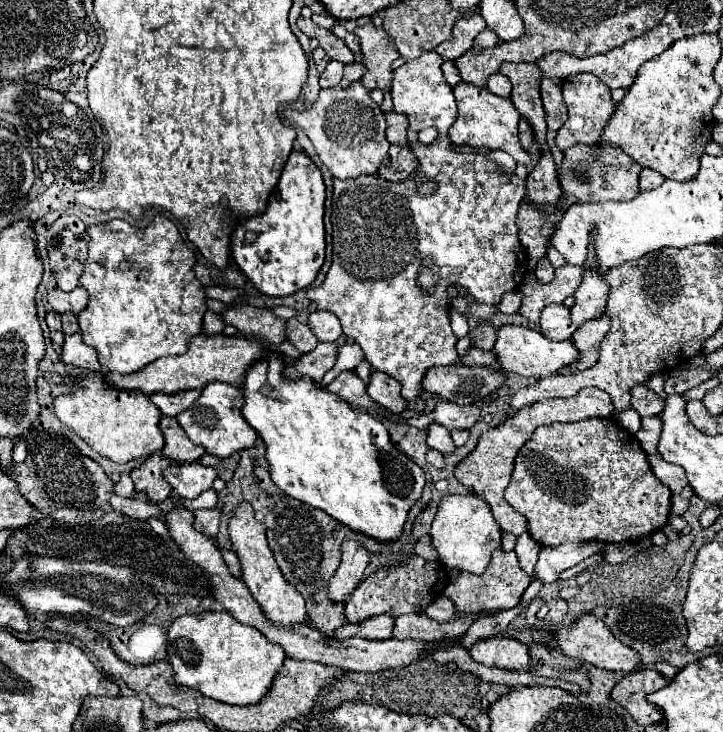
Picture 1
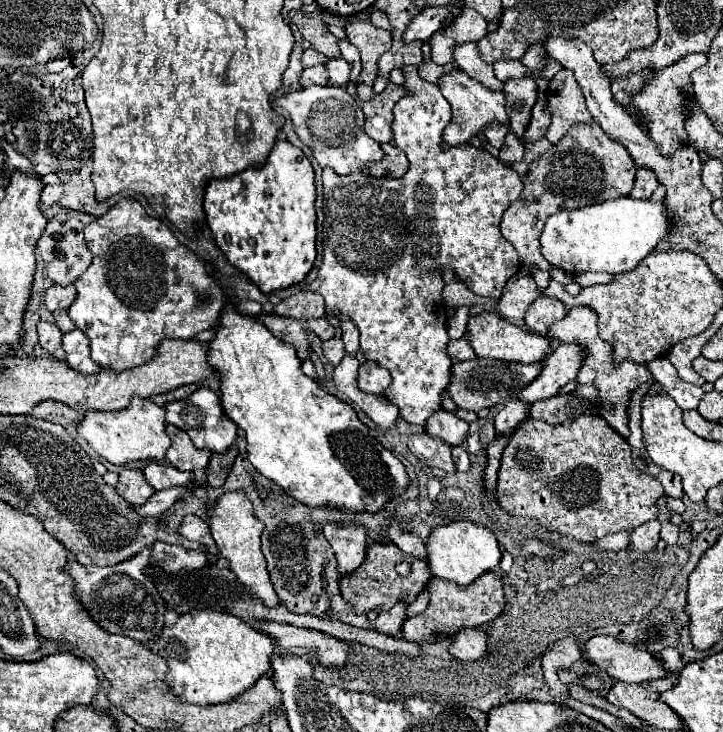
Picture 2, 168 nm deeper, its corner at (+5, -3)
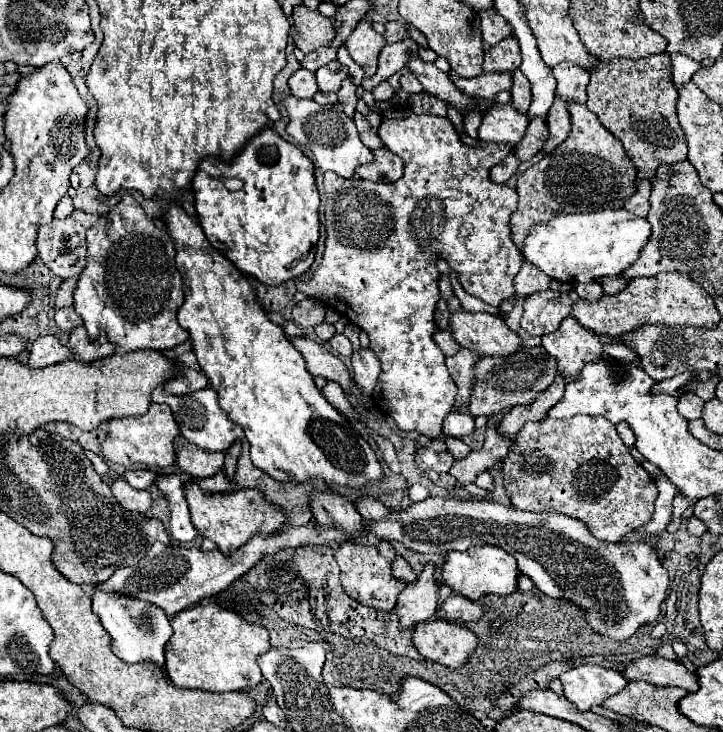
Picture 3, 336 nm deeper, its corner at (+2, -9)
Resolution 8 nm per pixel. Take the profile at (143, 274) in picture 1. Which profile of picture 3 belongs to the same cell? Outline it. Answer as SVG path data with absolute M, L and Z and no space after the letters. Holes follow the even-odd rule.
M124 195L120 203L116 203L106 215L100 217L98 223L88 229L86 241L88 241L88 259L86 259L88 263L86 263L84 271L80 273L80 277L78 277L78 285L76 285L76 291L74 291L74 309L76 309L76 313L82 317L84 327L86 327L86 331L88 331L88 337L92 339L92 343L100 337L102 331L106 333L106 339L108 339L112 345L118 345L118 347L122 347L122 349L128 351L128 353L130 353L130 351L146 351L146 349L162 349L162 351L164 351L164 349L174 349L176 345L180 345L180 343L184 343L184 341L190 339L188 331L178 325L178 317L176 317L180 305L184 303L184 283L182 283L180 271L176 269L176 263L174 263L174 257L176 257L174 241L172 241L172 237L168 235L166 229L158 229L158 227L154 225L154 221L144 213L144 209L136 203L136 199L134 199L132 195Z

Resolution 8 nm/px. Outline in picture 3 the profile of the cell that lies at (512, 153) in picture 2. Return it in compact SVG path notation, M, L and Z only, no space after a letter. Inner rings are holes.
M510 153L498 165L492 167L490 179L494 179L494 183L506 183L518 171L518 167L520 167L520 159L514 153Z

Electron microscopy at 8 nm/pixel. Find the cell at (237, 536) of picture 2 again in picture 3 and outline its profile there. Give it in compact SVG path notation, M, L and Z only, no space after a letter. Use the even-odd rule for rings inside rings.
M188 485L184 487L184 493L186 493L186 501L190 507L190 515L192 515L192 523L196 531L200 531L202 537L214 541L224 555L232 553L234 549L244 547L244 543L248 543L248 539L252 539L254 535L274 533L286 521L284 513L278 507L270 505L264 499L264 495L256 489L240 489L240 491L230 491L230 493L204 495L200 487Z

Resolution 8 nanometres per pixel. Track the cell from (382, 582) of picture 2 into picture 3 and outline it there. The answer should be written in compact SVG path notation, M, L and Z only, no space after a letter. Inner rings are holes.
M378 541L376 545L362 545L362 543L342 543L336 553L336 563L340 567L340 581L344 591L356 599L360 605L372 607L376 611L392 611L396 605L398 593L408 585L406 581L394 577L392 563L396 559L396 551L390 541Z

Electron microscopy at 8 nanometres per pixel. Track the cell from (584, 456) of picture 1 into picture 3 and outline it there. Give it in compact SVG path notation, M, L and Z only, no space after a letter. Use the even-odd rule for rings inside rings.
M604 417L542 419L526 423L502 459L504 489L520 511L564 513L586 523L596 539L618 543L626 533L650 521L658 495L654 479L636 463Z

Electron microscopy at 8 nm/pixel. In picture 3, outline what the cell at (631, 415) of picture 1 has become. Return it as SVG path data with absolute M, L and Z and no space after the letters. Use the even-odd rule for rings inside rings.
M566 317L554 333L544 335L542 347L558 361L560 371L570 379L578 379L584 365L610 359L604 353L602 339L584 329L574 317Z

